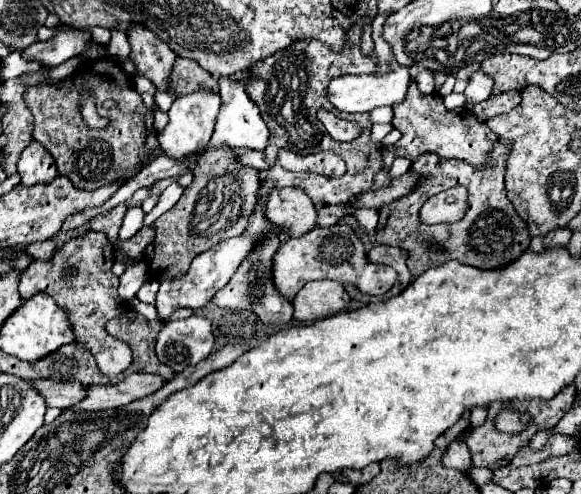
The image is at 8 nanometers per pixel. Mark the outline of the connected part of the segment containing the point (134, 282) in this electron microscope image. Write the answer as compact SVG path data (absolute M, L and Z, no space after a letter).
M132 260L126 268L126 272L120 276L120 286L118 286L118 294L122 300L132 300L136 296L136 292L140 290L140 286L146 282L148 278L148 266L142 260Z

